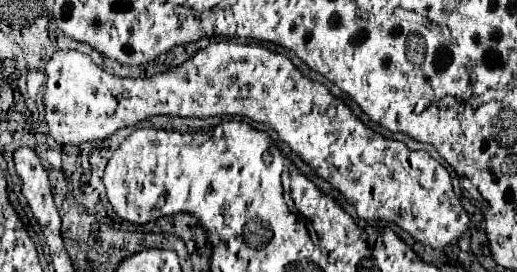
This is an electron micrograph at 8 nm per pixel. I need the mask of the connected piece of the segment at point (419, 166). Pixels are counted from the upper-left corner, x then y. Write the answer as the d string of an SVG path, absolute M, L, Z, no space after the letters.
M211 42L207 48L199 50L193 58L183 64L143 78L119 78L103 68L99 68L89 54L79 50L59 50L45 66L45 120L49 134L57 144L61 142L93 142L107 140L121 128L133 126L151 116L181 116L181 118L211 118L211 116L247 116L255 122L273 126L279 138L291 146L293 152L331 188L341 192L347 204L351 204L361 220L385 220L393 222L405 232L409 232L417 242L427 244L435 250L459 242L471 222L471 216L465 212L459 202L451 176L445 166L431 158L425 150L409 150L407 144L381 136L379 132L367 128L359 116L339 98L335 98L327 86L321 82L309 80L303 76L293 62L277 52L271 52L261 46L243 46L237 42Z

